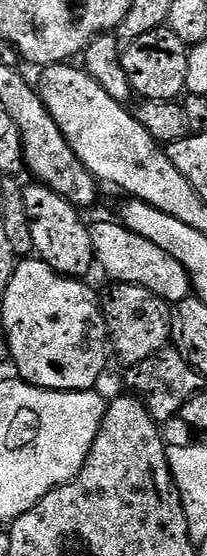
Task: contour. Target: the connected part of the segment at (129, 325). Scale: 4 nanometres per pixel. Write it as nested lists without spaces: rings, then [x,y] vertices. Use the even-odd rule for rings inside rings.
[[[117,283],[116,289],[103,301],[104,317],[108,319],[111,351],[124,364],[135,366],[154,354],[164,351],[174,340],[174,308],[149,288],[137,284]]]

